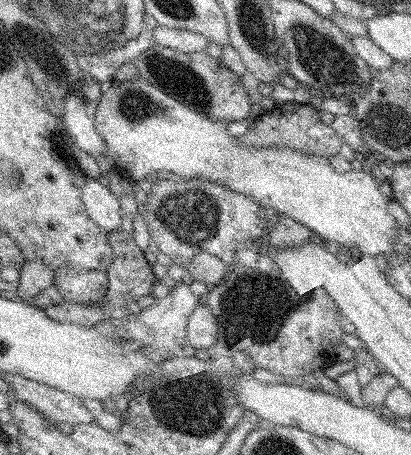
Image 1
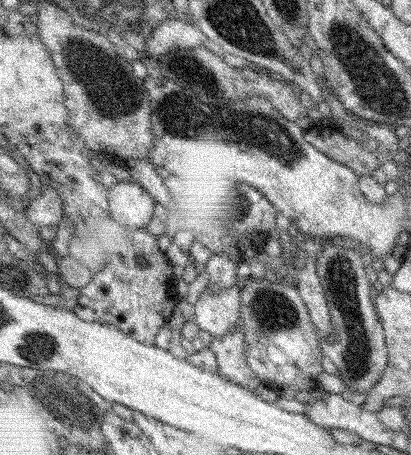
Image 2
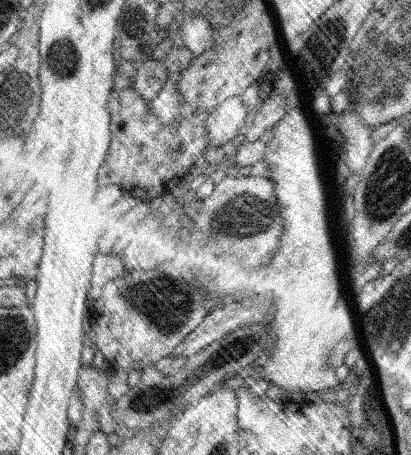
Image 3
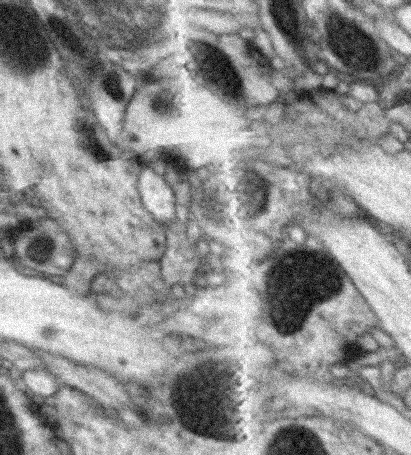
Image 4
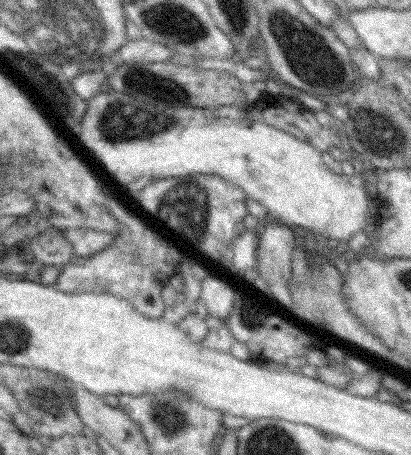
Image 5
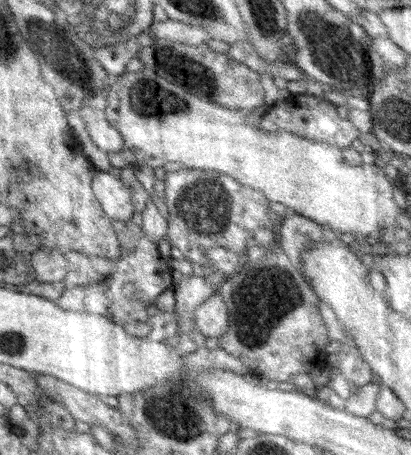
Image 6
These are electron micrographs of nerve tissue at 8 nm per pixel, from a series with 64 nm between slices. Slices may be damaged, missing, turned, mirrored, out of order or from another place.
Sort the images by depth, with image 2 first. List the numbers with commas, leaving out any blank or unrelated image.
2, 3, 5, 6, 1, 4

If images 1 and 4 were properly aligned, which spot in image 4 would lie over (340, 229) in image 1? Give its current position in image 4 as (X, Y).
(391, 209)

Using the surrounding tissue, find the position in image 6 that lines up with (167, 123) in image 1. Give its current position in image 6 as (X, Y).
(178, 117)

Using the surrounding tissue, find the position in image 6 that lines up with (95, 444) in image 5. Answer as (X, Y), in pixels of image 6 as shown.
(95, 442)

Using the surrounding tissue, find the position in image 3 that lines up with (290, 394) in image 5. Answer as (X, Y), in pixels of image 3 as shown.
(61, 345)

